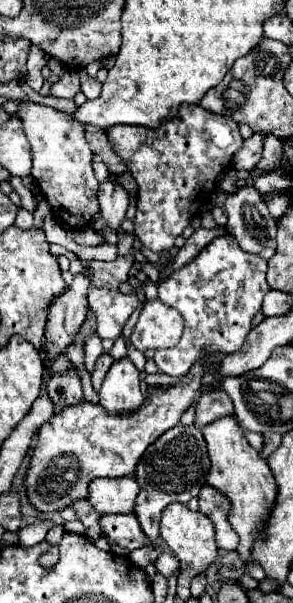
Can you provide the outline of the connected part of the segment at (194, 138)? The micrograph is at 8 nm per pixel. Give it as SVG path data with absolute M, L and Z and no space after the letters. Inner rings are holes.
M182 105L178 115L160 123L158 129L118 125L106 131L110 147L126 163L128 171L138 185L138 211L136 211L136 237L154 253L162 253L174 247L176 237L190 225L190 219L196 217L208 203L210 193L216 189L218 175L230 165L232 155L242 147L242 137L238 125L226 115L214 115L212 111L202 109L200 105Z

